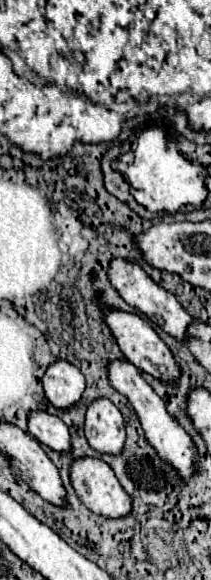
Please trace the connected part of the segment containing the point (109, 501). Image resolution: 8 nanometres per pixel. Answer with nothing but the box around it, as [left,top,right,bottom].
[70,456,132,518]

